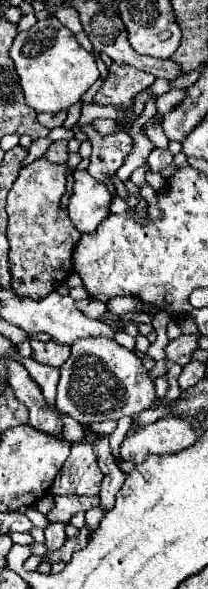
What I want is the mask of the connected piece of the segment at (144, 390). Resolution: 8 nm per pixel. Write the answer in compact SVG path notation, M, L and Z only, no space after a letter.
M108 336L78 338L70 346L68 360L60 366L60 382L56 394L56 408L80 422L82 426L118 420L122 416L136 416L152 406L154 382L142 368L142 358L136 352L126 350Z

